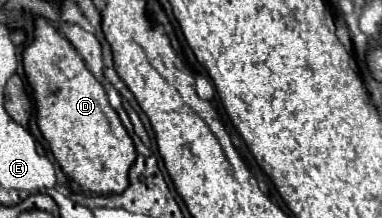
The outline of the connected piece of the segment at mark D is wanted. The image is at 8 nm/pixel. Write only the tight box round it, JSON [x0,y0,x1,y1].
[23,17,135,195]

